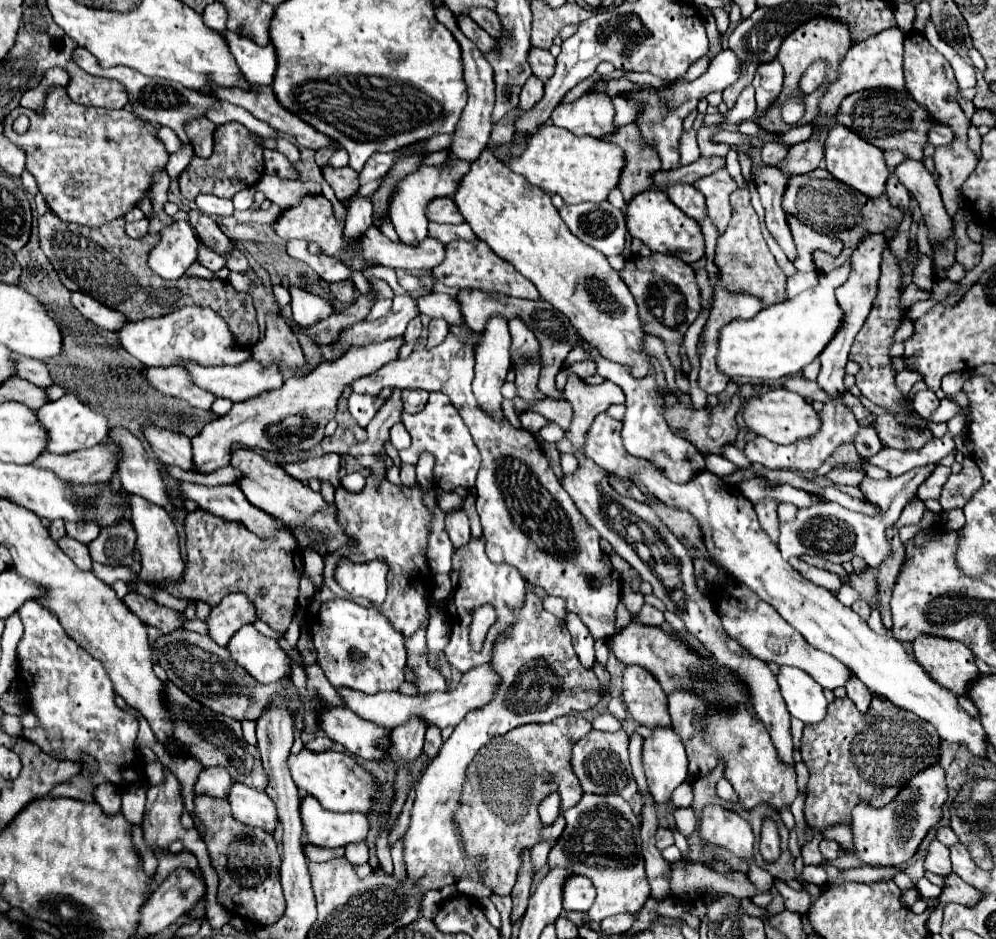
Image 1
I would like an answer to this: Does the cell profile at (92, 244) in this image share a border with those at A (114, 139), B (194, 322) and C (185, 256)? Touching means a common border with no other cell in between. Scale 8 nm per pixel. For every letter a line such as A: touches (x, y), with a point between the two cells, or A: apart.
A: touches (81, 223)
B: touches (152, 316)
C: touches (150, 252)

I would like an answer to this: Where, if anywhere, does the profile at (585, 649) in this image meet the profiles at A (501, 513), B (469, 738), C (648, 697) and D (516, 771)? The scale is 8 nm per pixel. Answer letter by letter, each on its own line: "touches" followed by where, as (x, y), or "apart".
A: touches (583, 622)
B: touches (574, 646)
C: apart
D: apart

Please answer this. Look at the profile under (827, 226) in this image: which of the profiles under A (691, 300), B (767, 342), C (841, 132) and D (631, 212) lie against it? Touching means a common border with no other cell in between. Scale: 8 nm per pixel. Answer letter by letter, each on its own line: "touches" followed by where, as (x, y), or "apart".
A: apart
B: touches (834, 269)
C: touches (853, 187)
D: apart

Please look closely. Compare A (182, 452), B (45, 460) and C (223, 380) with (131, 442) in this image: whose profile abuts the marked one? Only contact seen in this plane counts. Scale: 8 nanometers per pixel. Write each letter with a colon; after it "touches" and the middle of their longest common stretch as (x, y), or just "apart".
A: touches (155, 457)
B: touches (116, 451)
C: apart

